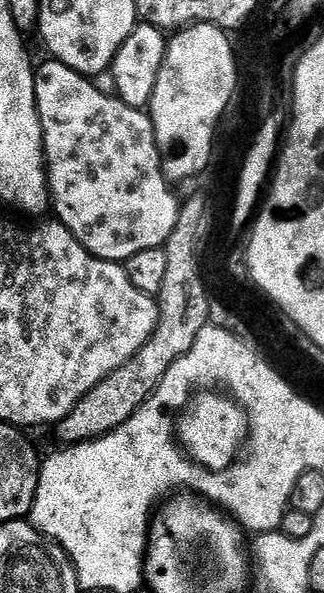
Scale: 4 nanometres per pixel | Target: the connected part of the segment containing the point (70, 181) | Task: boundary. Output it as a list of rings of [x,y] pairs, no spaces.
[[[51,61],[35,68],[36,72],[36,104],[42,121],[42,133],[44,134],[44,162],[48,169],[48,189],[50,192],[50,205],[55,211],[55,218],[84,246],[89,253],[97,255],[99,259],[108,259],[111,263],[120,263],[134,253],[142,253],[142,249],[154,249],[163,247],[168,242],[170,233],[174,233],[176,222],[180,216],[181,200],[176,200],[176,195],[171,191],[170,180],[164,174],[164,161],[160,146],[156,144],[156,130],[152,124],[151,114],[139,107],[126,105],[116,95],[98,93],[95,82],[87,75],[79,75],[74,69],[70,69],[65,63]]]

